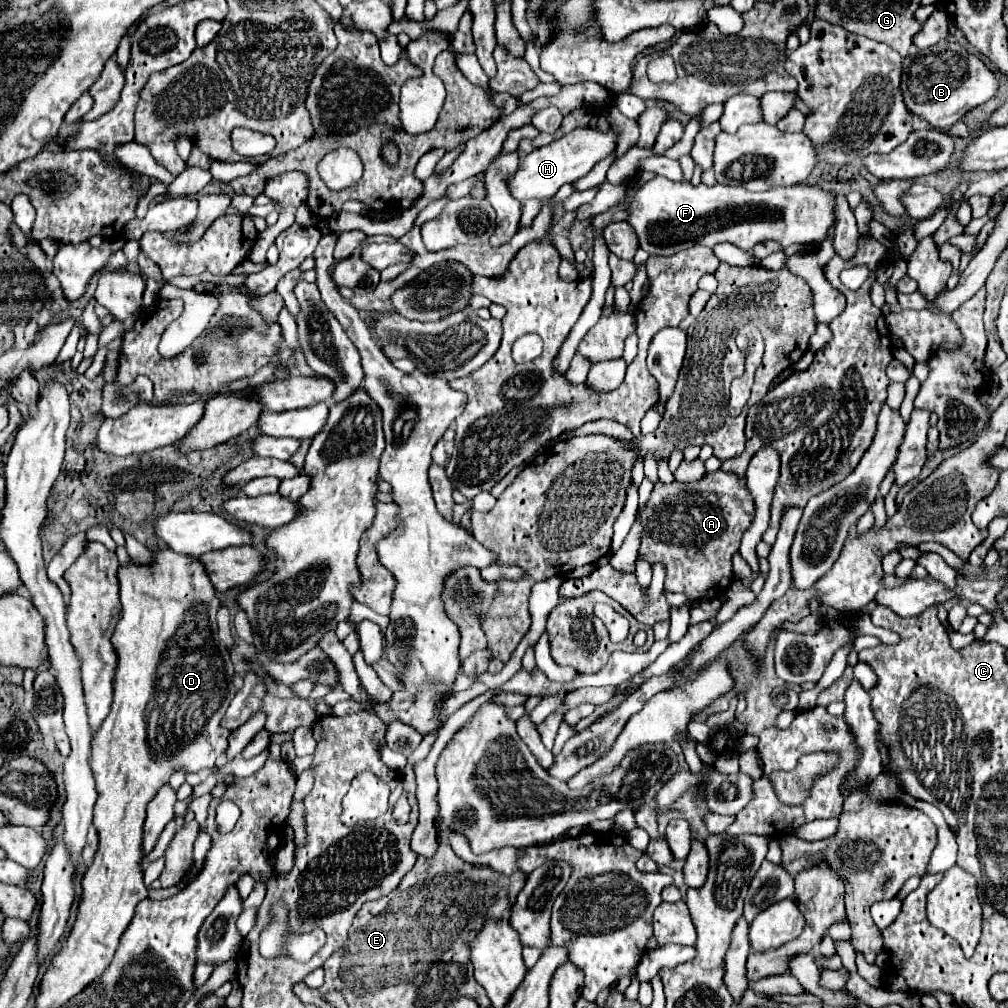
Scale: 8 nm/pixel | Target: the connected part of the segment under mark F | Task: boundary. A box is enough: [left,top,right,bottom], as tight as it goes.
[626,177,836,255]

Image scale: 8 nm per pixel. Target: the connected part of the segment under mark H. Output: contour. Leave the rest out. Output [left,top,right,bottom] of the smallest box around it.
[506,129,618,203]

